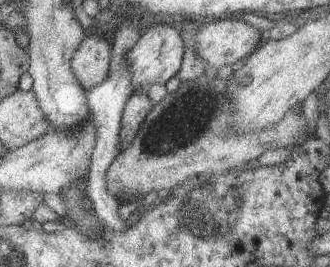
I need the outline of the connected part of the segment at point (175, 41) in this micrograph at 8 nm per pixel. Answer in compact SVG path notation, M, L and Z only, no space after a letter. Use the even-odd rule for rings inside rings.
M147 22L140 40L128 51L126 58L131 68L131 83L134 92L140 91L139 87L145 84L164 84L171 76L175 76L182 64L184 43L179 36L178 27L173 23Z

